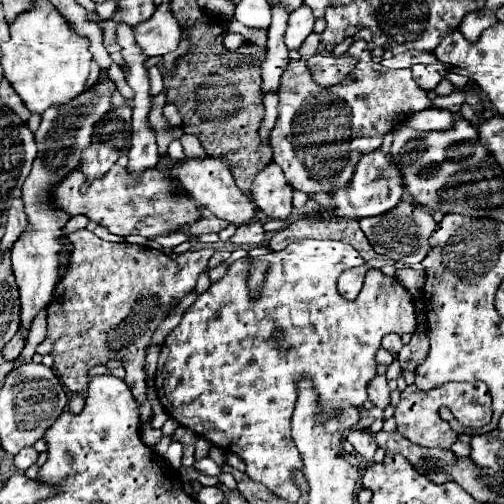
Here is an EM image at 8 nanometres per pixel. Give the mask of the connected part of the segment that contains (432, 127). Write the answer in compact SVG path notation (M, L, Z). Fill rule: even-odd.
M424 109L416 115L410 115L406 121L408 127L418 131L448 131L454 127L454 113L450 109Z

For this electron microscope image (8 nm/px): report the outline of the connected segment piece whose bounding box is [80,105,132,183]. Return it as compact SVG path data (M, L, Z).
M128 105L114 107L108 111L92 135L92 147L84 151L84 163L80 171L86 175L88 183L100 179L110 167L130 151L132 141L132 109Z

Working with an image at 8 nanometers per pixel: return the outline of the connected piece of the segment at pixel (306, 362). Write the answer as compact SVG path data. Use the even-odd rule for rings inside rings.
M304 239L288 245L284 251L256 259L268 263L260 293L250 297L248 287L248 269L254 259L246 257L234 261L220 281L198 295L196 303L184 311L180 325L164 339L154 383L158 399L170 417L212 445L236 453L244 459L252 481L260 481L274 495L296 503L300 489L290 479L290 473L292 469L302 469L302 455L292 441L290 419L298 399L300 379L308 379L318 387L318 403L324 421L346 403L362 407L368 399L366 387L376 375L374 357L382 337L388 333L404 335L416 331L414 303L404 285L396 277L384 275L380 269L366 271L362 291L354 301L344 299L336 289L336 279L342 271L364 265L364 259L354 247L340 241Z

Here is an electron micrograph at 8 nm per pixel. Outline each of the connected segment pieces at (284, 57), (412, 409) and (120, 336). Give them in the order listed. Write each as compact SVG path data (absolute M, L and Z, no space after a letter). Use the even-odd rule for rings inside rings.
M284 3L272 5L272 25L268 27L266 59L262 61L262 91L278 91L280 75L288 65L288 49L284 45L284 31L288 25L288 7Z
M408 385L402 391L402 399L400 399L400 403L396 405L396 411L394 411L394 419L398 423L398 433L404 435L408 441L412 441L416 445L422 445L422 447L450 449L458 441L458 435L438 415L438 409L442 407L442 395L444 395L442 387L434 387L430 391L422 391L416 385Z
M80 229L70 233L70 241L74 243L74 251L70 255L70 265L62 281L56 285L52 303L48 305L48 337L38 345L38 353L54 355L54 369L60 373L62 383L72 393L86 393L88 387L88 369L94 365L104 365L108 359L124 359L126 383L136 395L136 399L144 401L146 389L146 353L152 343L152 335L162 323L162 313L168 313L174 303L180 301L188 291L196 287L198 275L208 267L208 259L216 253L216 249L206 247L198 251L186 251L176 259L160 253L158 249L128 245L128 243L108 243L96 237L88 229Z

